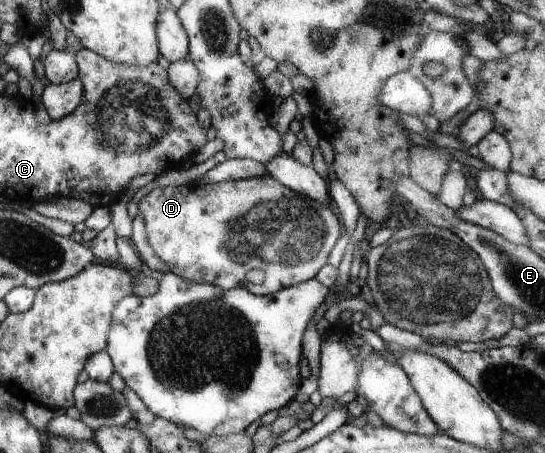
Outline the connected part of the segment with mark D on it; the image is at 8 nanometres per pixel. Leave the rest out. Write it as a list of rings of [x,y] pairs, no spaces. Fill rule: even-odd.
[[[270,176],[258,177],[257,179],[242,179],[239,181],[218,181],[215,183],[194,183],[180,186],[164,186],[164,188],[156,187],[145,197],[139,201],[139,212],[145,217],[147,238],[152,250],[168,265],[171,272],[191,280],[195,283],[208,283],[209,285],[219,286],[224,290],[246,289],[255,295],[269,295],[278,293],[286,287],[306,282],[308,279],[314,279],[326,264],[330,250],[336,246],[338,238],[342,236],[340,230],[340,220],[334,216],[334,212],[330,208],[322,208],[322,205],[316,200],[312,200],[307,196],[298,194],[285,187],[283,183],[278,182]]]

